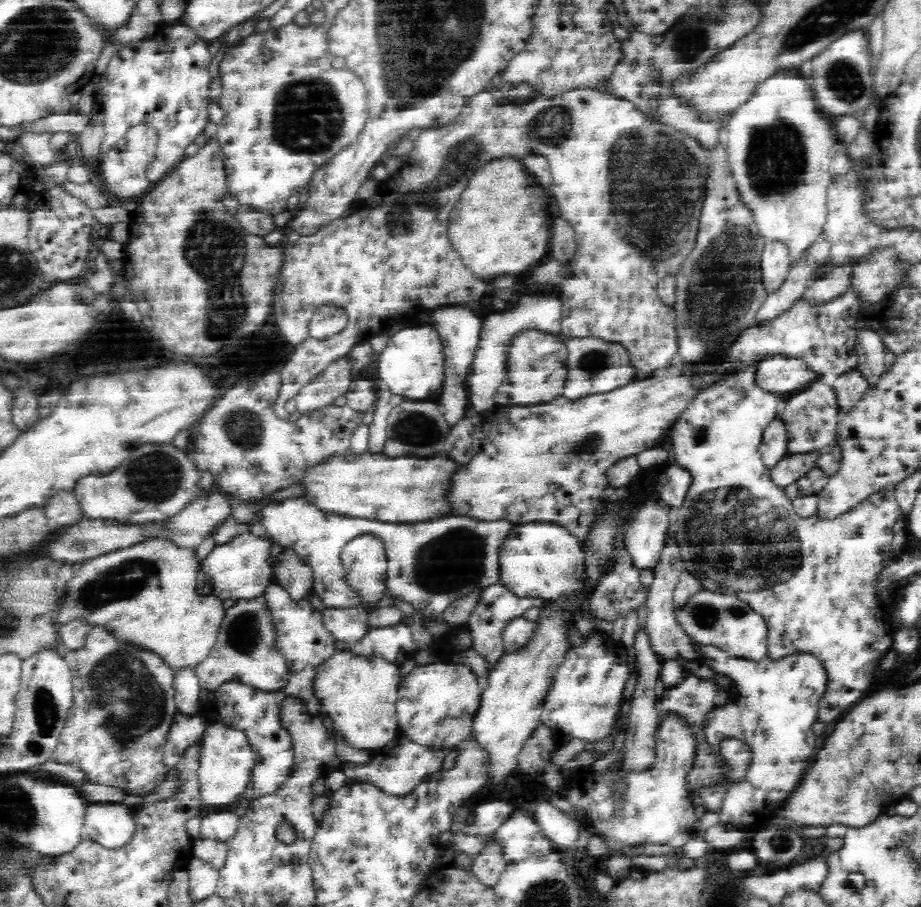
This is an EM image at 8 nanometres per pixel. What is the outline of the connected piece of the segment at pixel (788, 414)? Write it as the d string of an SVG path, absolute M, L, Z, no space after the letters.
M816 377L803 389L786 397L786 406L782 421L787 428L787 452L788 454L806 454L819 451L830 442L834 442L836 426L839 424L840 407L836 399L834 387L824 384L820 377Z

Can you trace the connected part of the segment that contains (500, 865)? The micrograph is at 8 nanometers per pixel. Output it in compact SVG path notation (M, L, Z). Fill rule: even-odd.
M491 834L482 838L486 846L474 858L471 870L484 886L493 889L506 868L506 862L501 856L501 848L491 841Z

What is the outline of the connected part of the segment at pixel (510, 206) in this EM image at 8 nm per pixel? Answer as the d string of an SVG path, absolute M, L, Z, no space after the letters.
M512 158L492 160L472 174L466 190L462 191L460 202L450 214L448 236L462 262L474 274L480 274L482 278L498 274L522 274L540 264L548 254L550 240L526 240L524 232L516 228L520 208L524 208L524 204L530 204L528 200L524 200L526 186L530 186L528 176Z

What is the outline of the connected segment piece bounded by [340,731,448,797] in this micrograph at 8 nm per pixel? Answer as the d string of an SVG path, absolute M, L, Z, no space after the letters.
M406 733L398 734L380 749L371 750L371 758L365 764L341 763L340 770L348 778L348 782L367 783L376 786L380 791L392 796L412 793L425 778L442 768L448 750L434 749L408 739Z

